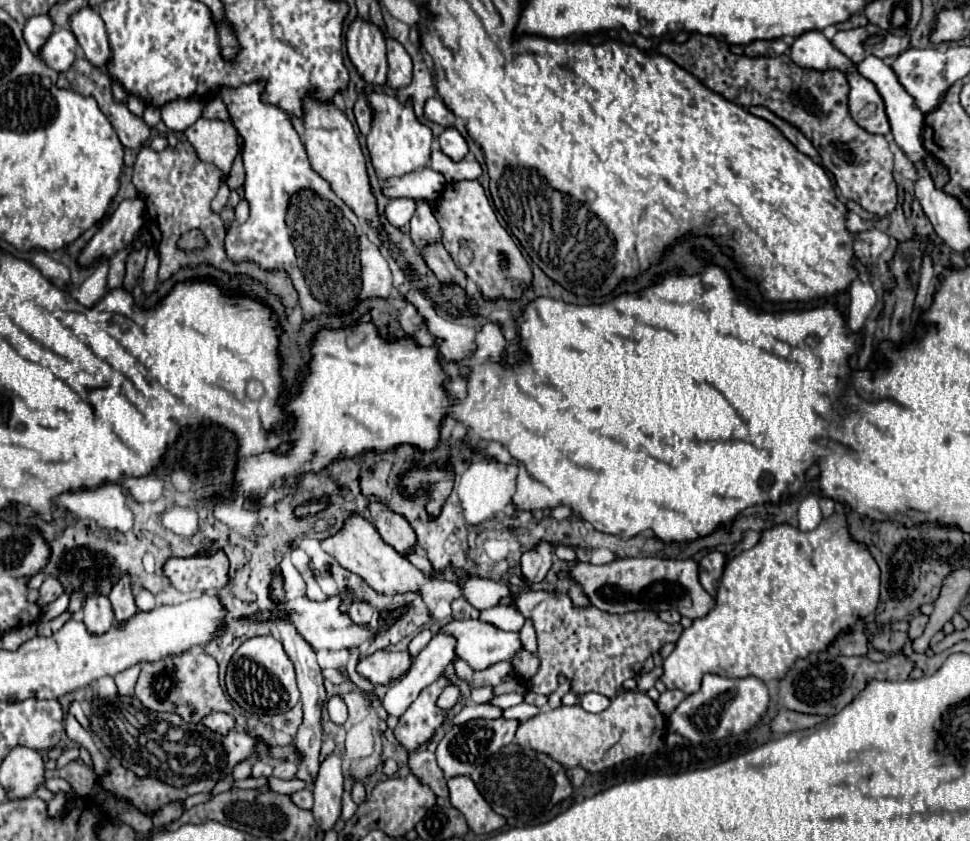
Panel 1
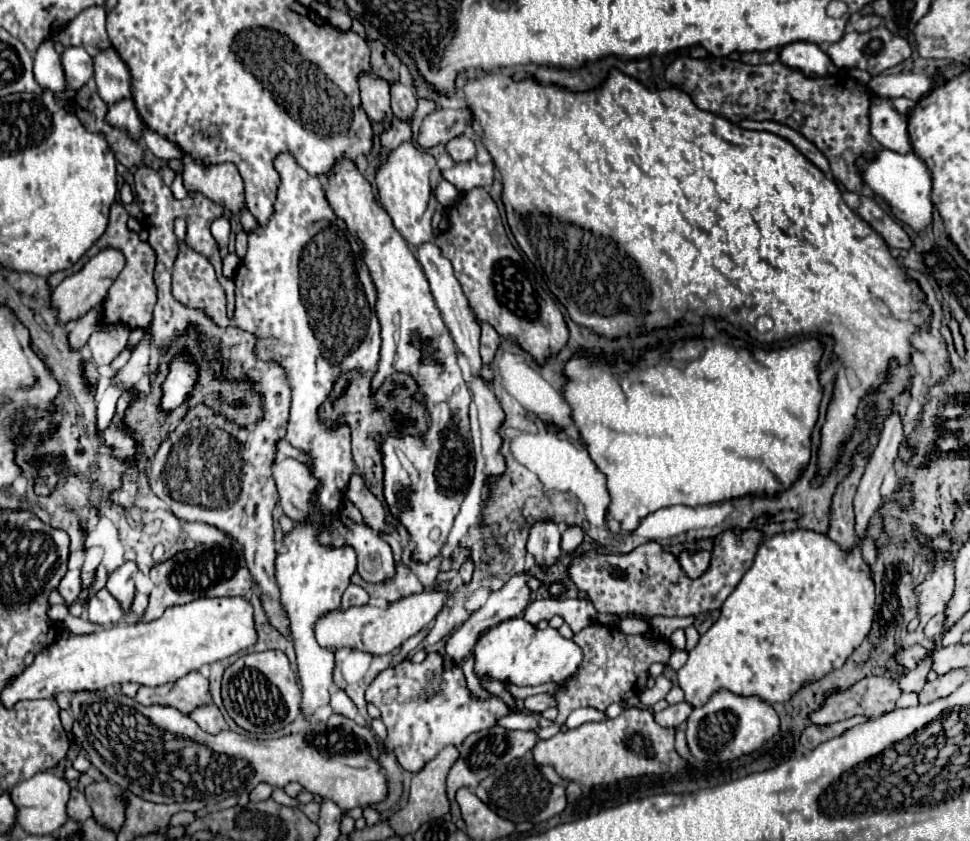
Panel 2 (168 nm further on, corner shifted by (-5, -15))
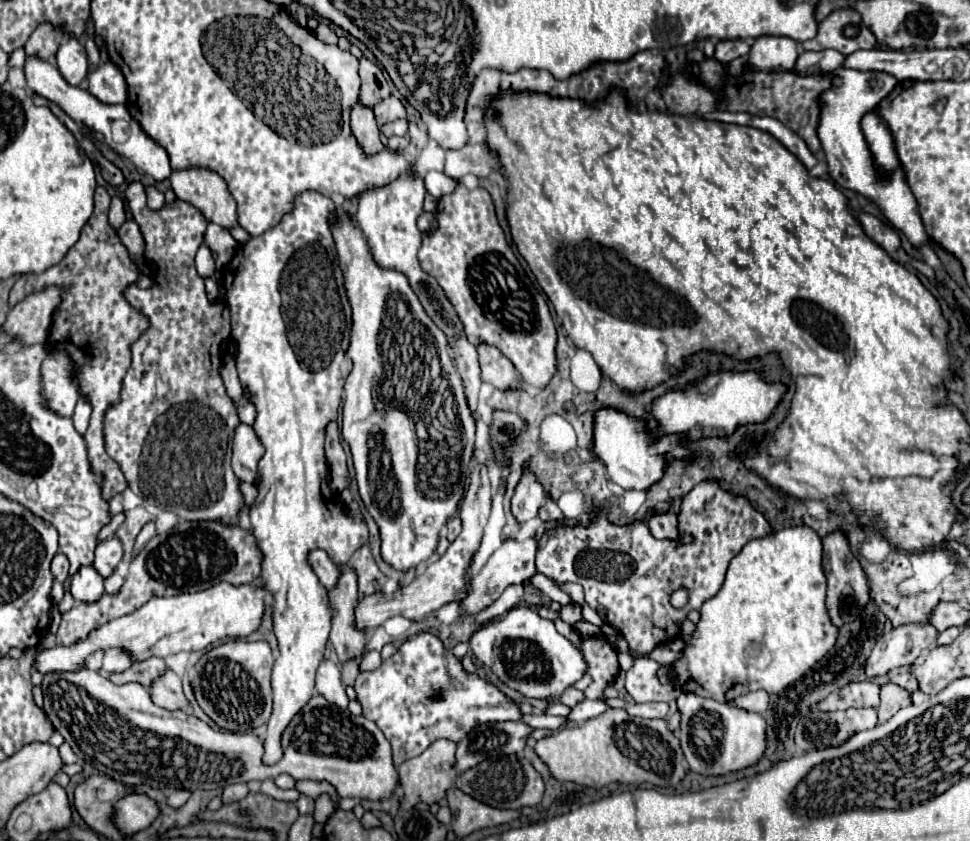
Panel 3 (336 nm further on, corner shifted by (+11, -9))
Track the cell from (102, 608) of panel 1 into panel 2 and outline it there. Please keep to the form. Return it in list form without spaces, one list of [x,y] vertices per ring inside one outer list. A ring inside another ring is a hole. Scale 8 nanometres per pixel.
[[[100,589],[88,601],[88,617],[92,623],[112,625],[112,623],[118,623],[118,619],[122,617],[122,607],[108,589]]]

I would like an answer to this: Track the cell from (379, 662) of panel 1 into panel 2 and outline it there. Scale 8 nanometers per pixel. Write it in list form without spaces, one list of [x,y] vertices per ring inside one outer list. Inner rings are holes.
[[[428,653],[422,663],[404,659],[396,669],[384,669],[366,689],[366,701],[380,709],[380,719],[388,729],[386,745],[396,753],[398,763],[412,773],[418,773],[428,761],[432,761],[446,745],[456,745],[482,729],[494,727],[512,709],[500,699],[476,699],[466,685],[460,665],[444,667],[440,653]],[[398,687],[398,697],[392,703],[384,703],[388,689]]]

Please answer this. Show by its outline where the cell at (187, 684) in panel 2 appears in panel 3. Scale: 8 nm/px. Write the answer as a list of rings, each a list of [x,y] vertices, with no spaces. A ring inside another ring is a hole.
[[[150,657],[148,661],[142,661],[142,663],[132,663],[130,669],[126,669],[124,673],[118,673],[118,675],[112,675],[108,677],[112,683],[116,685],[124,685],[124,683],[140,683],[144,685],[146,689],[152,687],[152,683],[162,677],[166,673],[168,665],[164,663],[164,659],[158,659],[158,657]]]

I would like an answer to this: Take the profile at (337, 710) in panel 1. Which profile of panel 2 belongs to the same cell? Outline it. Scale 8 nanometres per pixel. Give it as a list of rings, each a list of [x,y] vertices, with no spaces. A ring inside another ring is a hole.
[[[334,689],[334,691],[332,691],[330,705],[332,705],[334,713],[340,713],[340,715],[344,715],[344,717],[354,719],[354,717],[358,715],[356,705],[352,703],[352,699],[346,695],[346,691],[344,691],[344,689]]]

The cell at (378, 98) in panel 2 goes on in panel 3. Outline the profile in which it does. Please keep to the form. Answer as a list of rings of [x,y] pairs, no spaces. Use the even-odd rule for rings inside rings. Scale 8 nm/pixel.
[[[356,101],[352,107],[350,123],[352,123],[352,131],[354,131],[356,139],[360,141],[360,145],[364,147],[366,153],[378,153],[384,149],[384,145],[380,143],[380,137],[378,137],[380,131],[378,131],[374,111],[370,107]]]

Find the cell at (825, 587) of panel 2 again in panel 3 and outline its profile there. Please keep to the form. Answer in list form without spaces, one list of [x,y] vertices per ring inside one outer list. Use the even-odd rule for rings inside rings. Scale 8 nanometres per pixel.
[[[806,525],[786,527],[748,541],[730,561],[722,589],[702,605],[696,631],[672,665],[676,683],[684,691],[698,693],[700,697],[734,703],[738,697],[758,689],[764,689],[766,693],[780,693],[812,669],[834,647],[840,631],[826,609],[826,577],[822,573],[820,559],[820,537]]]

